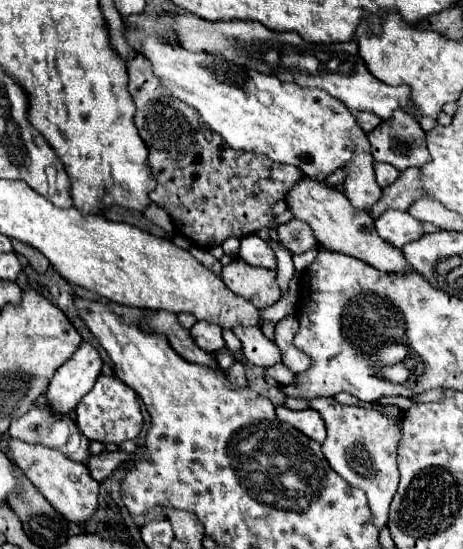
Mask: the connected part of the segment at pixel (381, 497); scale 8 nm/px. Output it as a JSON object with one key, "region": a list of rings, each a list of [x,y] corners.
{"region":[[[313,398],[309,400],[309,406],[321,414],[327,426],[323,454],[329,466],[351,486],[357,486],[367,494],[369,508],[373,512],[373,524],[383,528],[387,524],[389,504],[399,484],[397,444],[401,440],[401,422],[405,414],[399,412],[397,416],[389,418],[377,408],[347,406],[339,404],[335,398]]]}

